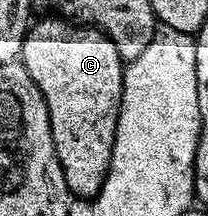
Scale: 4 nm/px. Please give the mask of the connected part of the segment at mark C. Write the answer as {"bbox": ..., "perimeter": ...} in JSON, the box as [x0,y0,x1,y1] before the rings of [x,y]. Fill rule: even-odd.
{"bbox":[19,18,126,198],"perimeter":[[[60,18],[48,19],[52,20],[42,21],[37,28],[35,25],[30,34],[24,37],[19,59],[30,78],[34,78],[38,90],[42,90],[42,98],[46,98],[46,110],[50,114],[50,134],[54,138],[54,146],[69,193],[76,198],[95,198],[102,190],[110,170],[112,147],[124,93],[126,64],[121,60],[109,36],[84,26],[69,26]]]}

